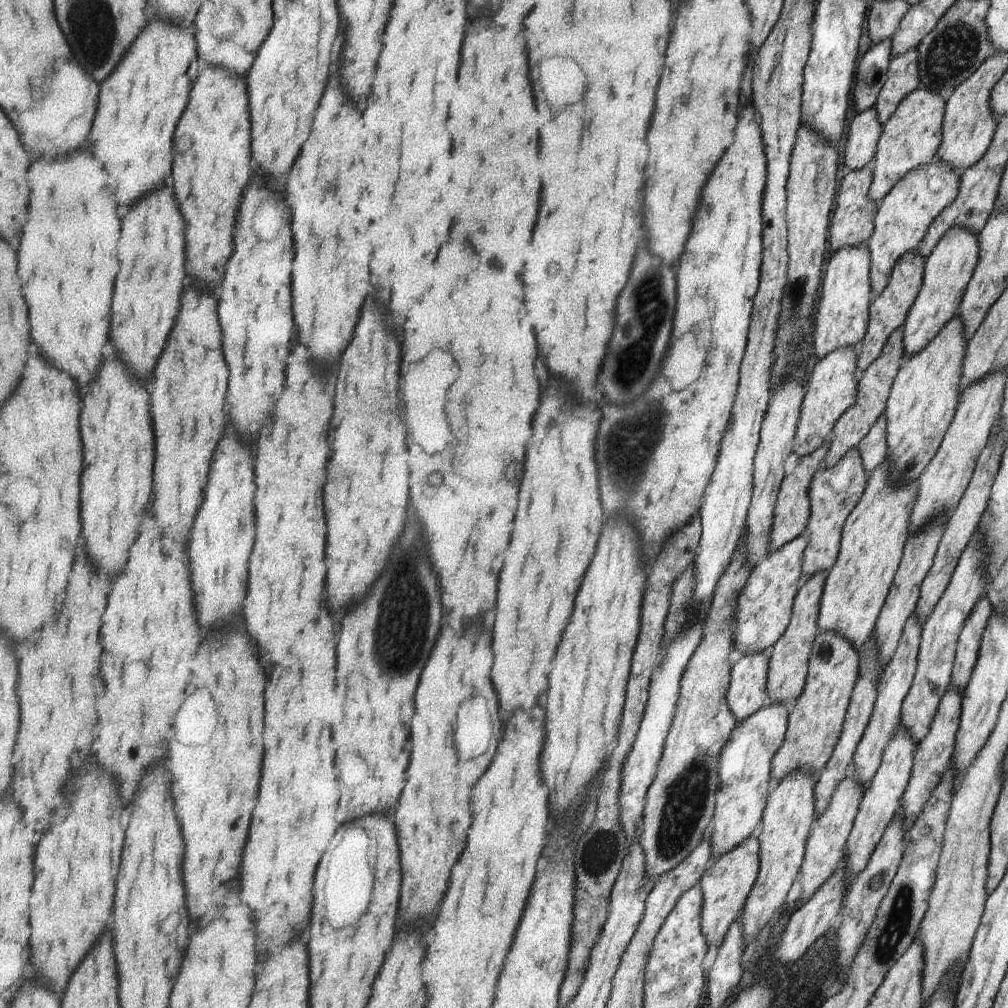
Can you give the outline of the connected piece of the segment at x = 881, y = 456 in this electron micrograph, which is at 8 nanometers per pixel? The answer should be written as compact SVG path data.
M882 413L856 445L862 461L862 468L867 472L872 472L887 458L886 427L886 419Z

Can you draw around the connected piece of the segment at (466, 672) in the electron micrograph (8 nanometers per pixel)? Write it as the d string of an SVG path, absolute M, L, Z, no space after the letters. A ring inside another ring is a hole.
M447 624L437 640L435 652L423 672L417 696L417 714L411 724L413 752L411 768L407 770L407 788L401 796L401 806L395 814L399 824L399 844L403 844L403 922L429 922L433 908L447 892L451 868L457 864L461 852L467 846L467 830L473 822L471 792L479 778L491 766L503 732L503 712L499 708L499 696L491 680L495 666L493 632L477 628L479 650L473 640L459 636L451 624ZM481 694L489 700L493 714L495 736L485 756L475 760L459 760L455 748L455 724L457 710L465 698Z

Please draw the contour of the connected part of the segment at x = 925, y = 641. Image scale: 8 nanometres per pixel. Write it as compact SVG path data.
M976 529L965 549L961 552L945 591L937 600L920 631L916 670L900 709L899 724L901 728L908 731L916 744L927 735L927 730L938 708L941 696L950 684L959 634L971 608L975 606L985 588L984 534Z

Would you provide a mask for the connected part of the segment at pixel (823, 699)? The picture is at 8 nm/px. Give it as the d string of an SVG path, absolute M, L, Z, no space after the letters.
M819 629L815 632L815 639L808 655L806 678L801 695L789 705L784 740L771 760L772 784L796 769L798 772L807 771L811 777L815 778L817 772L827 763L842 730L846 709L858 676L858 662L858 652L839 633Z

